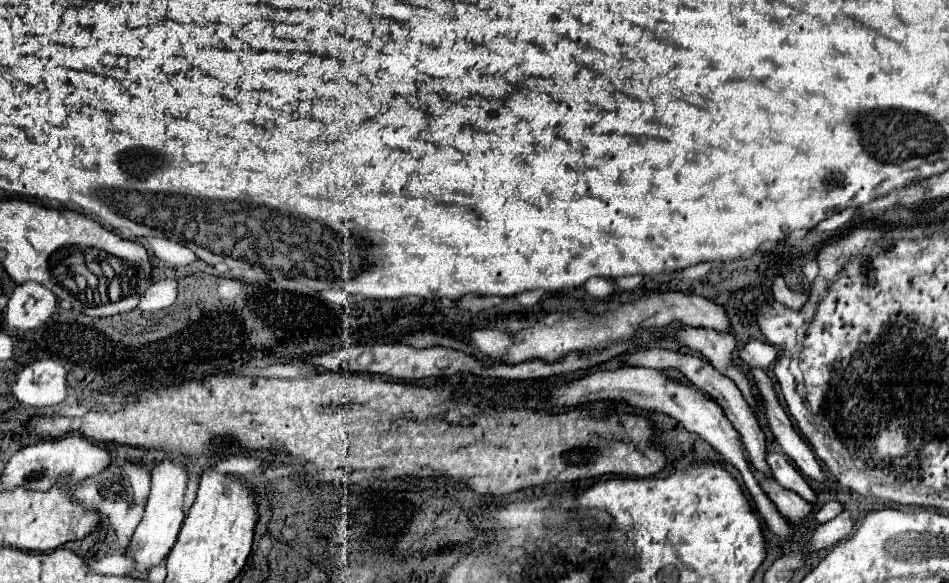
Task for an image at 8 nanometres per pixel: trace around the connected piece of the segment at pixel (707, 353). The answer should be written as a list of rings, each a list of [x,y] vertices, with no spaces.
[[[678,329],[672,339],[690,347],[692,351],[698,351],[720,373],[728,375],[738,385],[738,389],[742,391],[744,399],[750,403],[754,413],[758,411],[758,399],[754,397],[754,385],[748,379],[746,371],[734,361],[736,339],[732,335],[710,331],[710,329]]]

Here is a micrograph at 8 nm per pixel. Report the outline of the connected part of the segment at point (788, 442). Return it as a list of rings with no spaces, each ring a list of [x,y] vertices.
[[[750,369],[750,375],[754,379],[754,385],[760,389],[764,403],[766,403],[766,417],[768,425],[780,443],[782,451],[796,463],[796,467],[802,471],[802,475],[816,479],[816,481],[826,481],[826,475],[822,471],[820,461],[816,459],[812,447],[802,439],[802,435],[794,429],[792,421],[788,419],[786,411],[780,407],[778,397],[772,389],[772,381],[762,369]]]

